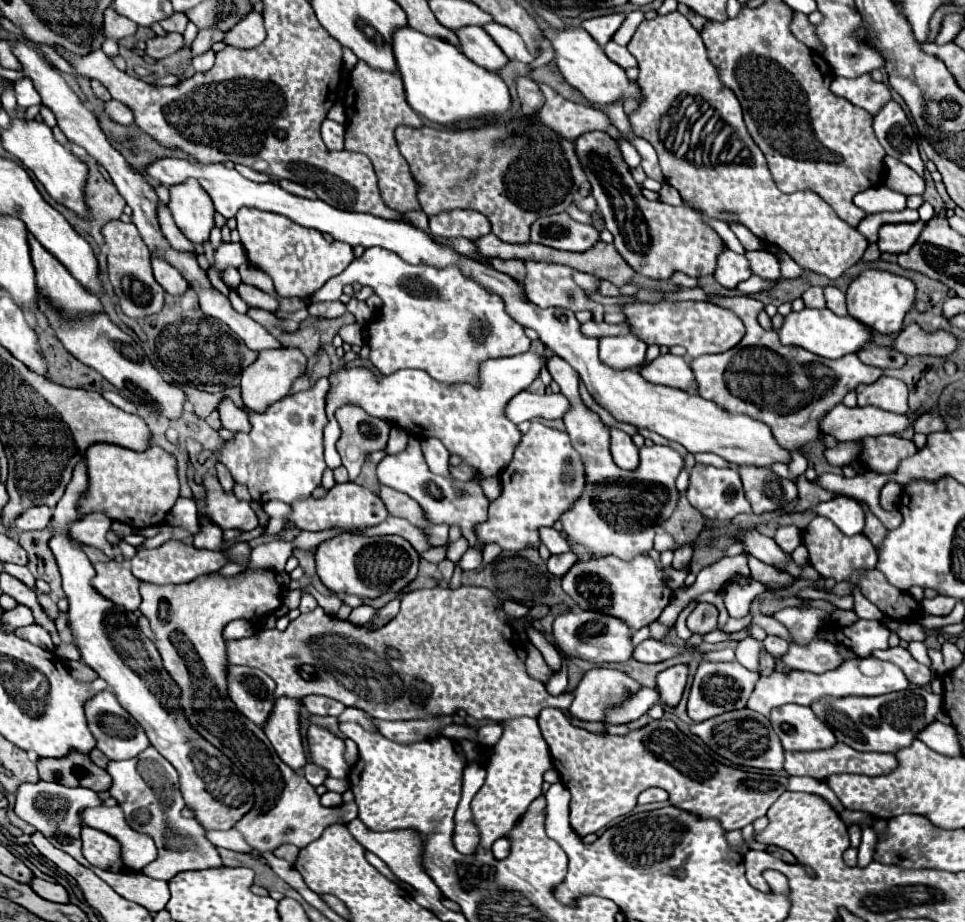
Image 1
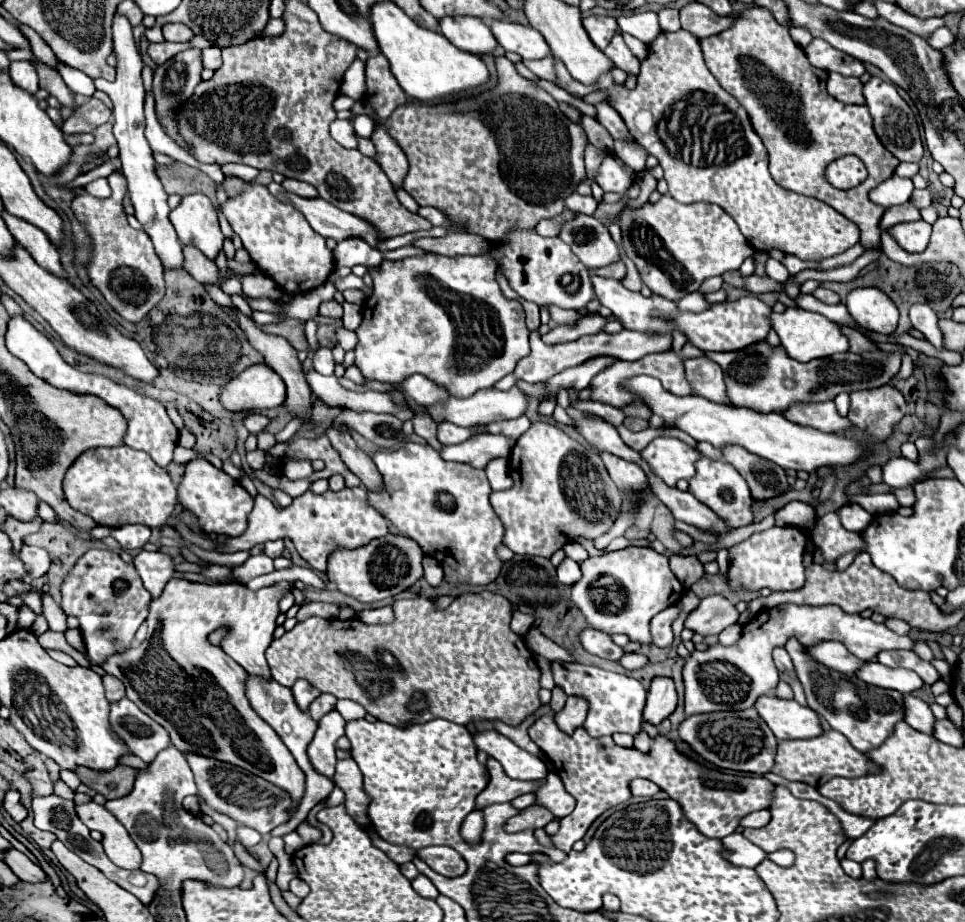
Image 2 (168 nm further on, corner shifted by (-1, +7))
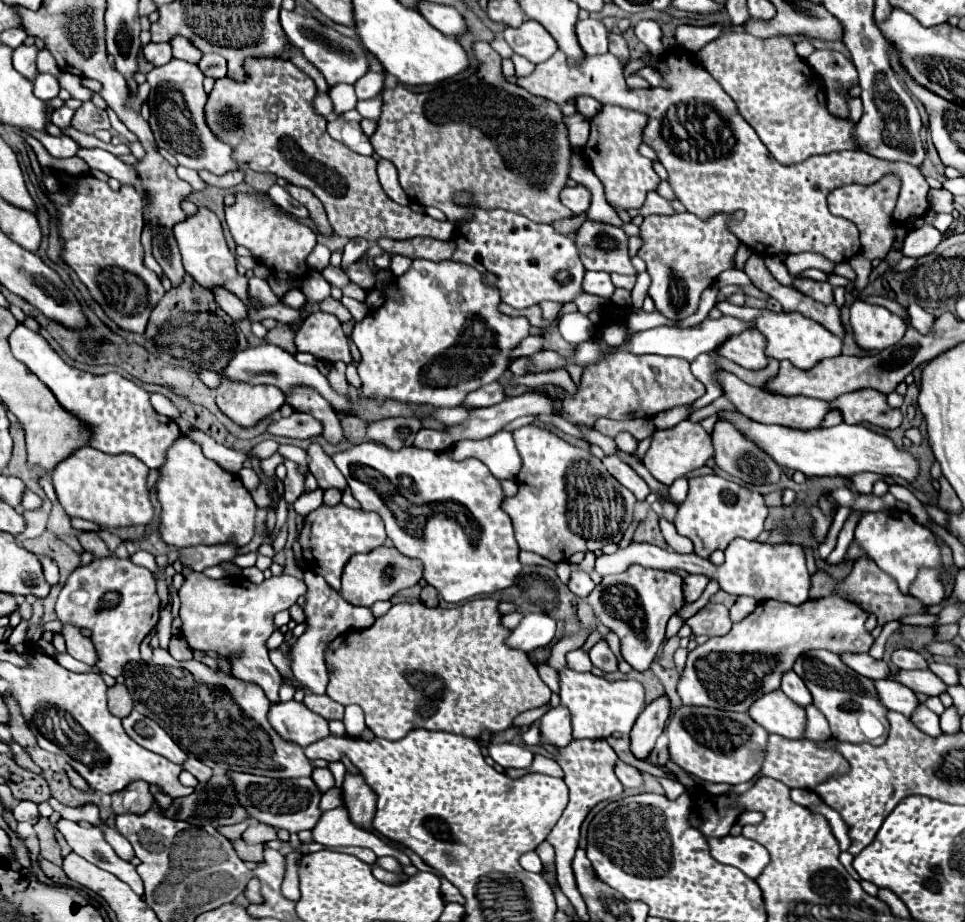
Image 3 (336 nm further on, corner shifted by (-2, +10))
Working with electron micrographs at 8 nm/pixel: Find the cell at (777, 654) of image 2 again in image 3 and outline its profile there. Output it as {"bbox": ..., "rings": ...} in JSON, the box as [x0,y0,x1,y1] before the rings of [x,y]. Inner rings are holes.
{"bbox":[782,671,812,707],"rings":[[[788,671],[788,675],[784,675],[784,679],[782,679],[782,691],[784,691],[794,703],[798,703],[800,707],[808,707],[808,705],[812,703],[810,691],[806,689],[806,685],[802,683],[802,679],[800,679],[794,671]]]}

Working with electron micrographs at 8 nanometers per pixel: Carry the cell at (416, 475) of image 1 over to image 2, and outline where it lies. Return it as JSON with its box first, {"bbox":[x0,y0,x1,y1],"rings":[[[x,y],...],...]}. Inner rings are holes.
{"bbox":[369,442,503,584],"rings":[[[407,442],[393,452],[373,456],[385,480],[385,492],[369,492],[369,502],[385,514],[393,526],[413,538],[425,554],[433,556],[445,570],[449,582],[489,584],[501,570],[495,546],[503,538],[503,524],[489,504],[491,486],[485,470],[447,462],[427,444]]]}

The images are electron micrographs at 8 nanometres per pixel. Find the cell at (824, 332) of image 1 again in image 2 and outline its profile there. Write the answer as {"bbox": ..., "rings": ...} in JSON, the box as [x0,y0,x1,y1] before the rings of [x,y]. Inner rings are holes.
{"bbox":[771,306,849,362],"rings":[[[799,306],[787,308],[783,314],[773,312],[771,314],[771,326],[779,334],[781,344],[787,350],[787,354],[791,354],[791,358],[795,358],[799,362],[809,362],[813,358],[825,358],[825,356],[833,356],[837,352],[849,350],[849,340],[841,332],[841,328],[843,328],[841,324],[825,318],[823,314],[809,312],[809,310],[803,310]]]}

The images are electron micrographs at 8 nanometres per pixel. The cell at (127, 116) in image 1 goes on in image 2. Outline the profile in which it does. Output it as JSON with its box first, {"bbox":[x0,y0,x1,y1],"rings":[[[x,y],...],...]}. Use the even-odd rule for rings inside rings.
{"bbox":[63,98,113,134],"rings":[[[91,98],[87,104],[79,108],[79,114],[71,114],[71,118],[63,124],[63,134],[75,134],[75,132],[91,132],[91,126],[101,126],[113,118],[113,112],[97,98]]]}

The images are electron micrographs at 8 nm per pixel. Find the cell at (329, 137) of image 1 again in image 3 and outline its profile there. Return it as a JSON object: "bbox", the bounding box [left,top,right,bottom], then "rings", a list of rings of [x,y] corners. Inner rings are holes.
{"bbox":[328,119,374,155],"rings":[[[346,119],[330,121],[328,133],[332,139],[348,145],[352,151],[356,151],[360,155],[372,155],[374,153],[370,139],[364,135],[364,131],[360,129],[360,123],[356,123],[356,121],[346,121]]]}

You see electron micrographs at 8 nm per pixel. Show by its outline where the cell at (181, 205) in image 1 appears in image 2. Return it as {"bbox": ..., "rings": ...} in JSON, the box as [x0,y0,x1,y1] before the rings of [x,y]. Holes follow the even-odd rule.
{"bbox":[169,194,225,260],"rings":[[[187,194],[187,196],[183,196],[183,198],[181,198],[181,204],[179,204],[175,210],[171,210],[169,220],[171,220],[171,224],[175,226],[179,240],[181,240],[183,244],[193,244],[193,246],[197,246],[207,258],[213,260],[215,254],[221,250],[225,236],[221,234],[215,208],[213,208],[211,200],[209,200],[205,194]]]}

